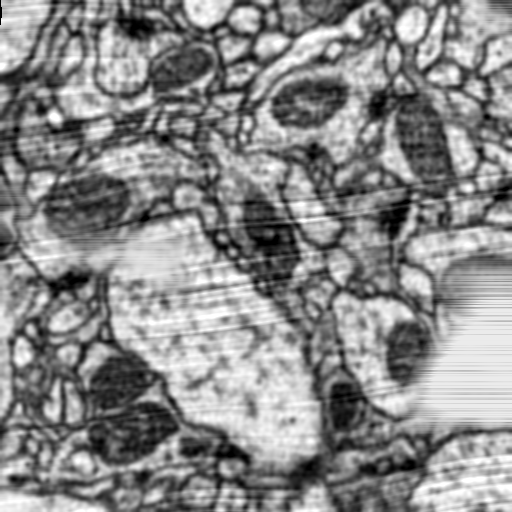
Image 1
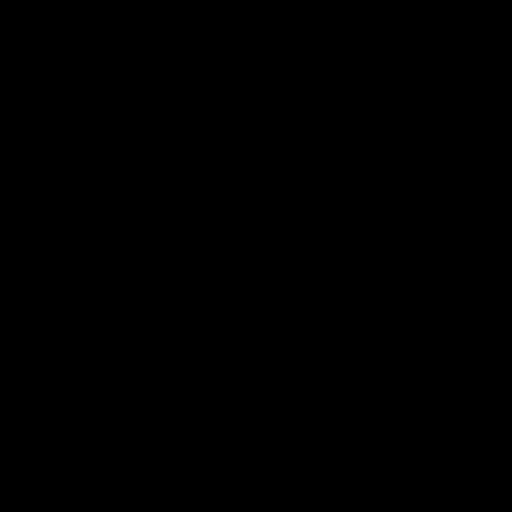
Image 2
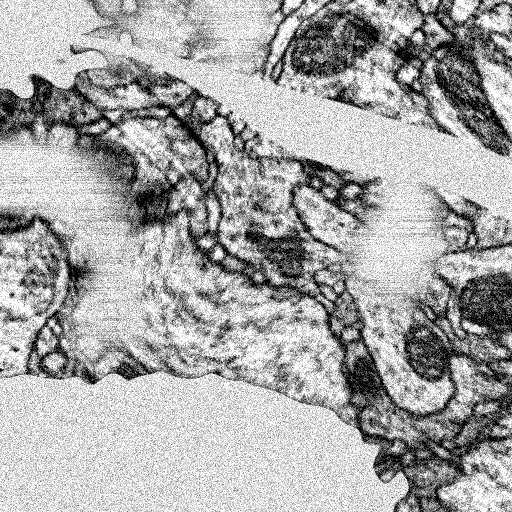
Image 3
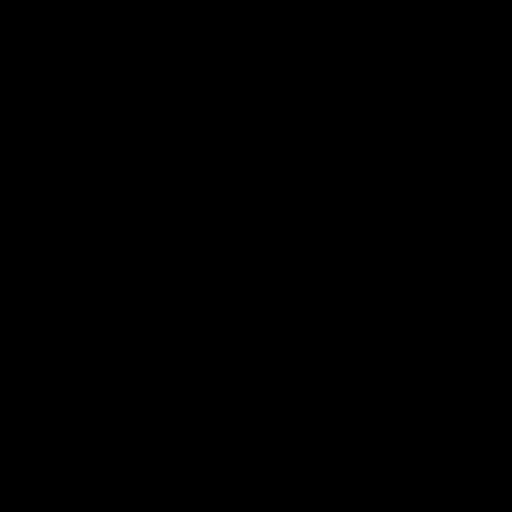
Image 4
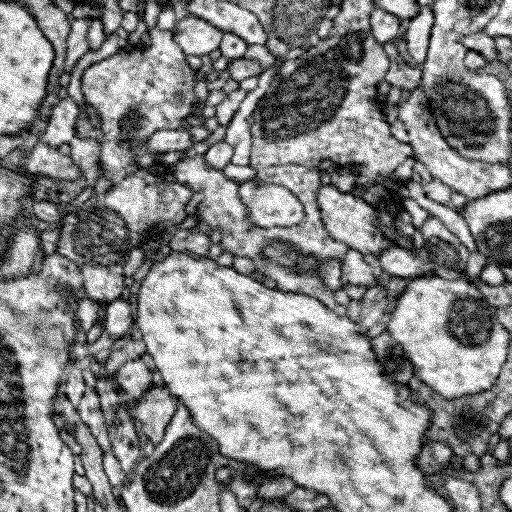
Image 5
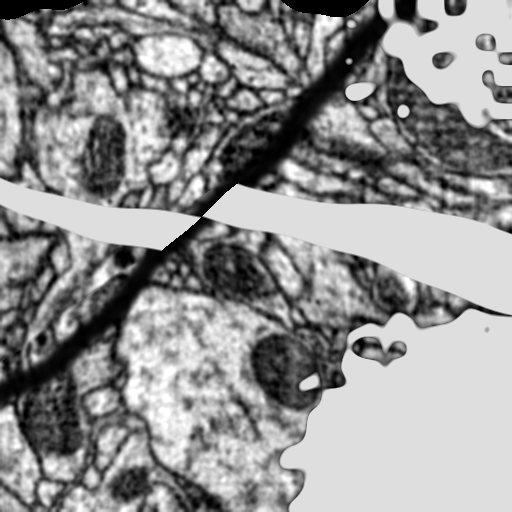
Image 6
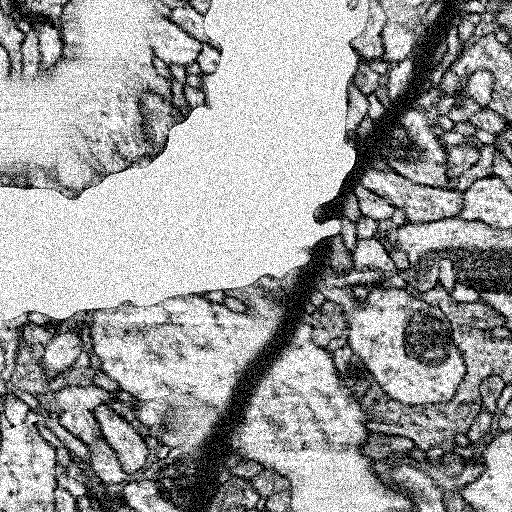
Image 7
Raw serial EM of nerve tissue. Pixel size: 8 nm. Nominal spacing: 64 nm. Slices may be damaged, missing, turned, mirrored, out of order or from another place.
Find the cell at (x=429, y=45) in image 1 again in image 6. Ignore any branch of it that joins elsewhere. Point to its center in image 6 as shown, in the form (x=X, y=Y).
(x=377, y=73)

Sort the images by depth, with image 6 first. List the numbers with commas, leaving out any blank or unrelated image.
6, 5, 7, 3, 1

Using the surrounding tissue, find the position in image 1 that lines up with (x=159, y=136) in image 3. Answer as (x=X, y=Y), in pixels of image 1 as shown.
(x=142, y=161)

